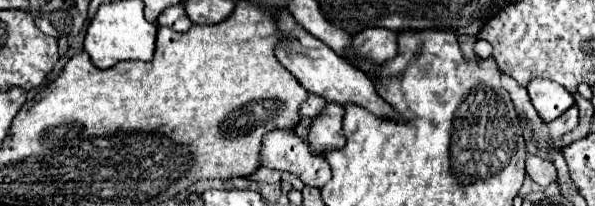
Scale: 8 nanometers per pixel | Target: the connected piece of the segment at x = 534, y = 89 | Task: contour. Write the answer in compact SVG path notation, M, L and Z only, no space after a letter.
M547 79L529 81L527 91L529 91L529 99L531 99L533 107L537 109L539 117L545 123L557 119L563 111L567 111L571 107L571 103L575 103L573 95L567 89L559 87L553 81L547 81Z

